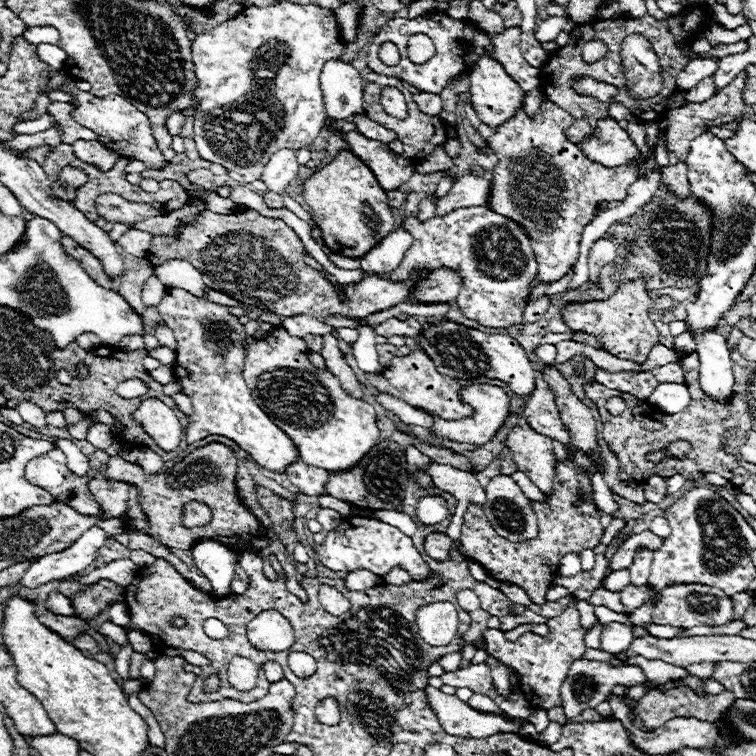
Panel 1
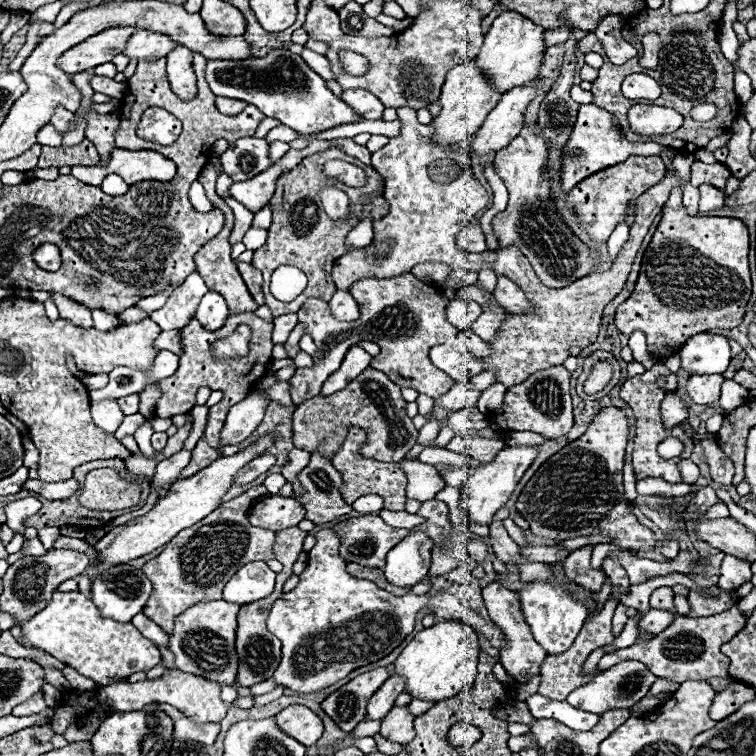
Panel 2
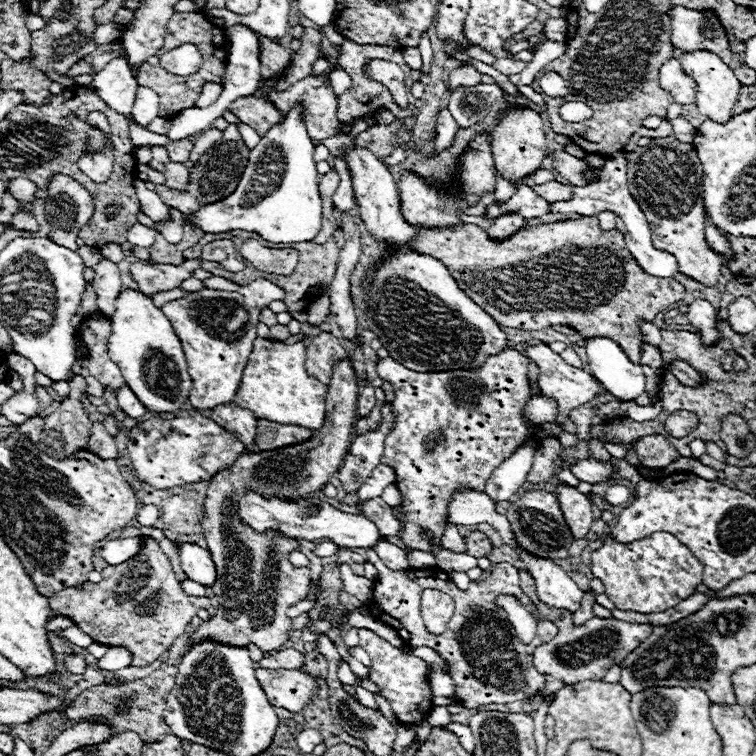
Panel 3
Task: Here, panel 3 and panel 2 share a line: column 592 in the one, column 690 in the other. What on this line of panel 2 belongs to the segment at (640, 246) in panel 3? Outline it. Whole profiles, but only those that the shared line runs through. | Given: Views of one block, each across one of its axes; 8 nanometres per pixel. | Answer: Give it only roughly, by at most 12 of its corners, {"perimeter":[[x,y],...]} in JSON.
{"perimeter":[[684,186],[684,206],[690,216],[698,214],[698,188]]}

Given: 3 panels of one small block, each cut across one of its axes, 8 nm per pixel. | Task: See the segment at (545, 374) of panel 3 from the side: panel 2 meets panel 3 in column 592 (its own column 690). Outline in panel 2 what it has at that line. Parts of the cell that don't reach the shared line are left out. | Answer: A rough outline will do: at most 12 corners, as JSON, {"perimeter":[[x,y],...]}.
{"perimeter":[[722,374],[690,376],[688,396],[702,406],[720,400]]}

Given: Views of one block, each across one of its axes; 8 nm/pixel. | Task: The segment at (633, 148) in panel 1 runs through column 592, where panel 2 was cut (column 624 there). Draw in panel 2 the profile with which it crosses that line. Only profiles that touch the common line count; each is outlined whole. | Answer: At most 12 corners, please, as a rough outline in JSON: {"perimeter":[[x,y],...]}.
{"perimeter":[[582,104],[564,150],[562,190],[628,156],[660,154],[626,140],[616,116]]}

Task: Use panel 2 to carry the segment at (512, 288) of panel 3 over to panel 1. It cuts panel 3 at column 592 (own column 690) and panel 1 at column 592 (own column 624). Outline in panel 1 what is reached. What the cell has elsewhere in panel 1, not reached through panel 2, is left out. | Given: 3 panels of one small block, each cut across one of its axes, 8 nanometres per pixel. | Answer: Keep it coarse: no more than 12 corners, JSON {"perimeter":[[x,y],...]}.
{"perimeter":[[644,280],[612,298],[568,302],[570,330],[602,350],[644,364],[660,342]]}

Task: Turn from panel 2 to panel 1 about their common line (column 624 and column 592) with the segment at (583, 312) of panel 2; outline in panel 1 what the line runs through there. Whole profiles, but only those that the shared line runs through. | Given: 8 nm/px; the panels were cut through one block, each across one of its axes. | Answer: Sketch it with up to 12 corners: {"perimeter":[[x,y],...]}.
{"perimeter":[[598,238],[590,248],[590,280],[598,282],[598,270],[618,256],[608,238]]}

